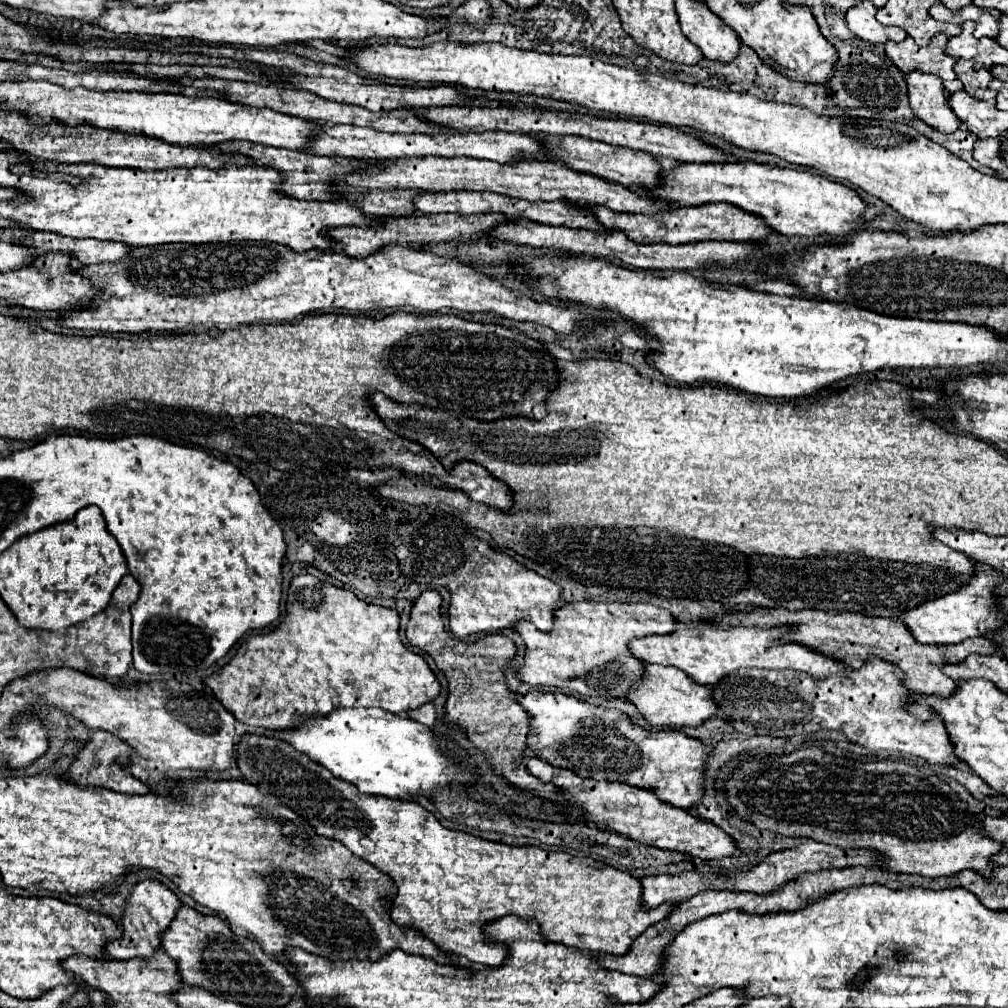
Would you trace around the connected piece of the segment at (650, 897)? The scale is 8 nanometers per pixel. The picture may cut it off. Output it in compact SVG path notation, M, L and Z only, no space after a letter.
M682 872L676 876L662 874L662 876L646 876L642 878L642 902L646 908L656 908L668 900L684 902L696 896L696 888L702 882L702 874L698 872Z

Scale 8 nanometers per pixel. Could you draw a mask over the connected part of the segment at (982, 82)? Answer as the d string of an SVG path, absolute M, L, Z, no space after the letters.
M956 60L956 76L962 80L964 90L970 92L978 100L990 100L994 102L996 92L988 88L988 82L992 80L992 74L988 70L974 70L974 64L968 60Z

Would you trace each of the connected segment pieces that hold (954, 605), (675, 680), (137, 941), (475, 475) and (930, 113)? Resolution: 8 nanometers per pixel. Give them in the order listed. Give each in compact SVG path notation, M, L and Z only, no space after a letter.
M978 566L964 590L954 590L954 594L924 602L922 606L916 606L914 610L902 614L900 620L920 644L960 644L966 638L976 638L980 634L994 632L1006 622L1006 614L1000 612L996 596L992 592L992 588L998 584L998 578L1000 574L996 570Z
M646 664L646 674L642 674L642 682L626 694L626 700L632 702L644 720L652 726L698 726L702 720L716 714L718 706L712 702L712 690L706 686L700 686L686 678L686 674L674 666L662 666L662 664Z
M144 880L144 882L136 884L134 892L128 900L124 918L122 918L124 936L106 946L108 958L114 958L114 960L150 958L162 946L160 934L170 926L170 922L174 920L180 906L182 906L182 902L178 900L178 896L172 890L168 890L164 884L160 884L158 880Z
M460 462L454 470L442 474L442 482L450 488L462 490L476 502L484 502L498 510L506 510L512 504L512 492L500 480L494 480L482 466L474 462Z
M912 72L906 76L906 82L910 108L916 118L942 134L952 134L958 130L960 120L948 106L948 96L938 76Z

